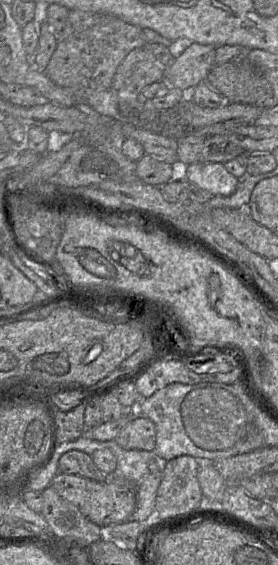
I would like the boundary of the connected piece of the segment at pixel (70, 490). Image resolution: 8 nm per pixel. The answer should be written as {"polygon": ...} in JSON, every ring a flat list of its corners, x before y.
{"polygon":[[58,472,50,486,61,498,75,505,86,518,100,527,127,521,136,507,134,482,129,480,107,476,107,480,98,482,79,475]]}

